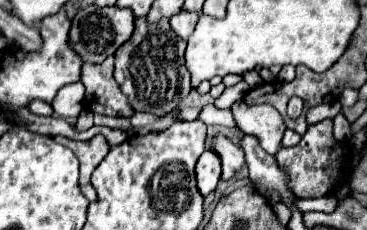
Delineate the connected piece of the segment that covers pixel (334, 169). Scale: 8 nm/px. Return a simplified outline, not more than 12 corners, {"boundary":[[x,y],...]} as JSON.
{"boundary":[[333,120],[307,128],[277,152],[299,198],[333,192],[351,150],[333,138]]}

